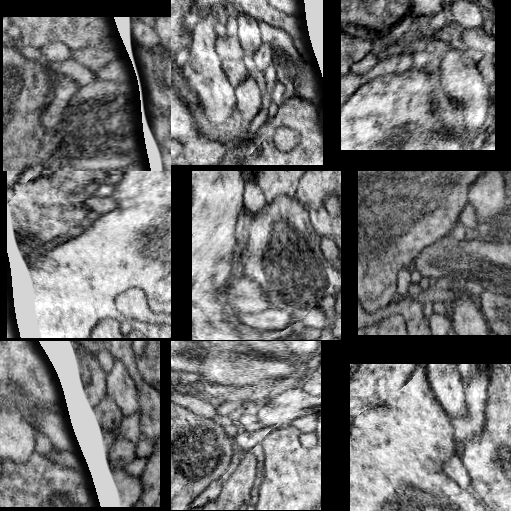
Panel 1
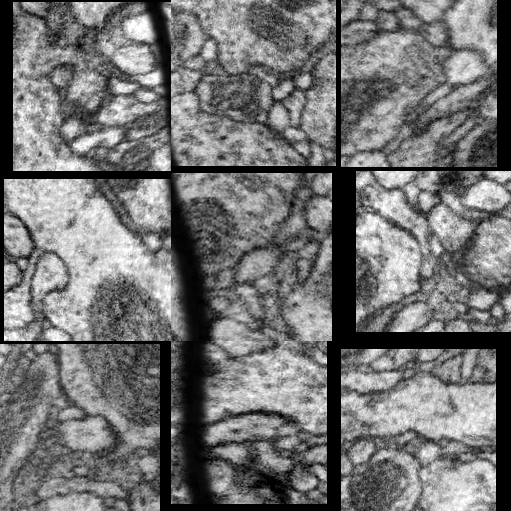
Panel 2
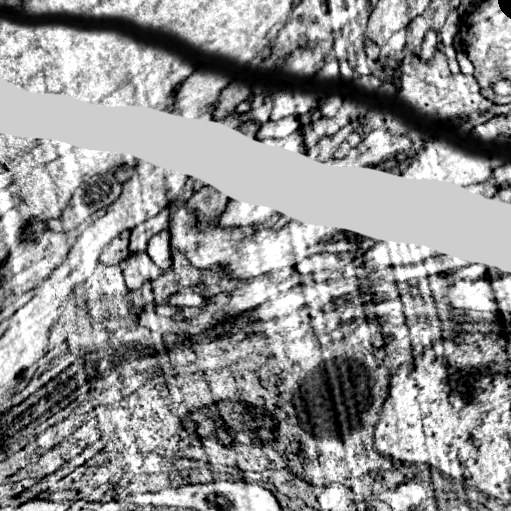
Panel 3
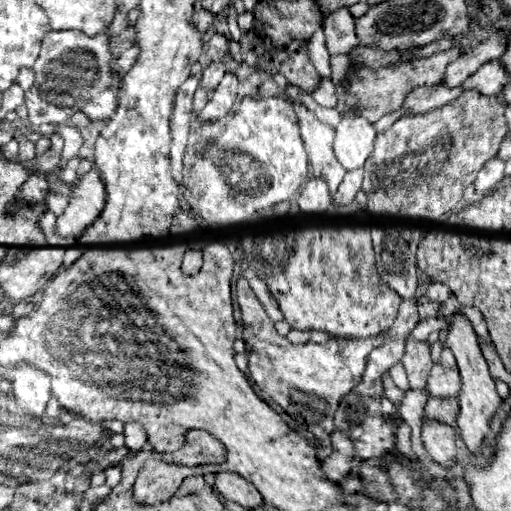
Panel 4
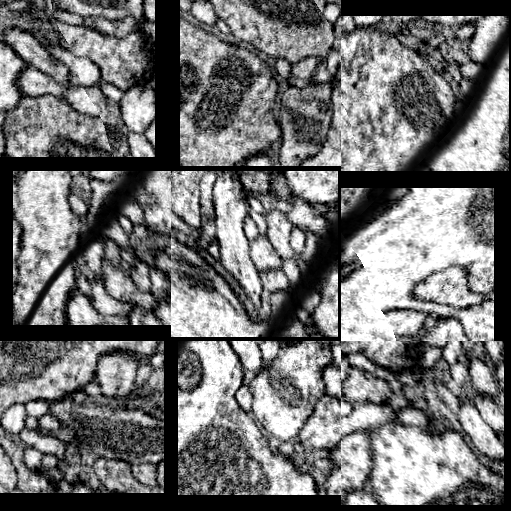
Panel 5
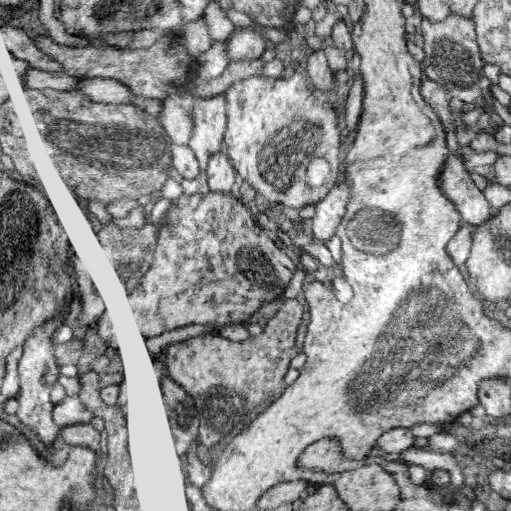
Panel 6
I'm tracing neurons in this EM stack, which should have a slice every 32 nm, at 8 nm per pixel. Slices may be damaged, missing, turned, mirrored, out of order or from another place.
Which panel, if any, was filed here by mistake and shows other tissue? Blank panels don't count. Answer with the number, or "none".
3

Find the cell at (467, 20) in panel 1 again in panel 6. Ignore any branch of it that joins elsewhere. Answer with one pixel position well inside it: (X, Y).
(342, 37)

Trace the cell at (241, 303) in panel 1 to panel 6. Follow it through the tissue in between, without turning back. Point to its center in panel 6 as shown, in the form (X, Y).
(437, 96)

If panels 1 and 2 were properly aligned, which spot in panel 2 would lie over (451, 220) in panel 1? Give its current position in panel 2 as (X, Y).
(78, 396)

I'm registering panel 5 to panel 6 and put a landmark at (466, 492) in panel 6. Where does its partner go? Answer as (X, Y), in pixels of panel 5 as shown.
(71, 478)

